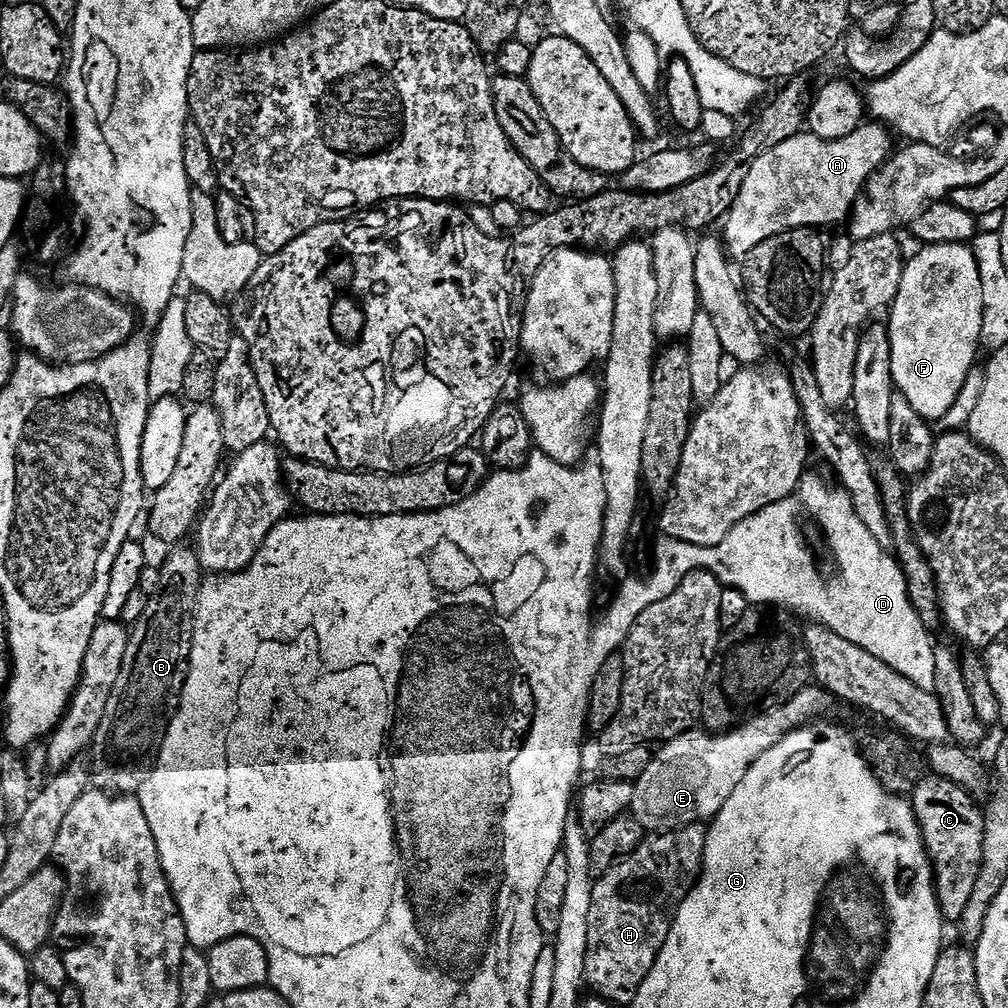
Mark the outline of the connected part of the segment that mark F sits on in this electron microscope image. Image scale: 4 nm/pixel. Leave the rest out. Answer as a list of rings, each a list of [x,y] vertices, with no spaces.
[[[929,244],[921,247],[916,257],[907,261],[902,278],[899,299],[894,312],[900,316],[912,316],[904,336],[894,340],[894,363],[892,374],[895,387],[908,398],[911,411],[922,419],[935,422],[940,420],[960,400],[968,375],[976,364],[976,351],[981,351],[986,319],[986,297],[980,264],[975,251],[965,244]]]

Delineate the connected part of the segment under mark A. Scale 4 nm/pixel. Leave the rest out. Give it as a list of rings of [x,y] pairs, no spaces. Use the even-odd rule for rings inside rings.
[[[866,122],[846,138],[823,140],[801,134],[758,156],[723,225],[727,251],[744,258],[762,242],[791,228],[819,229],[820,224],[847,221],[868,181],[884,167],[893,151],[888,135],[885,125]]]

